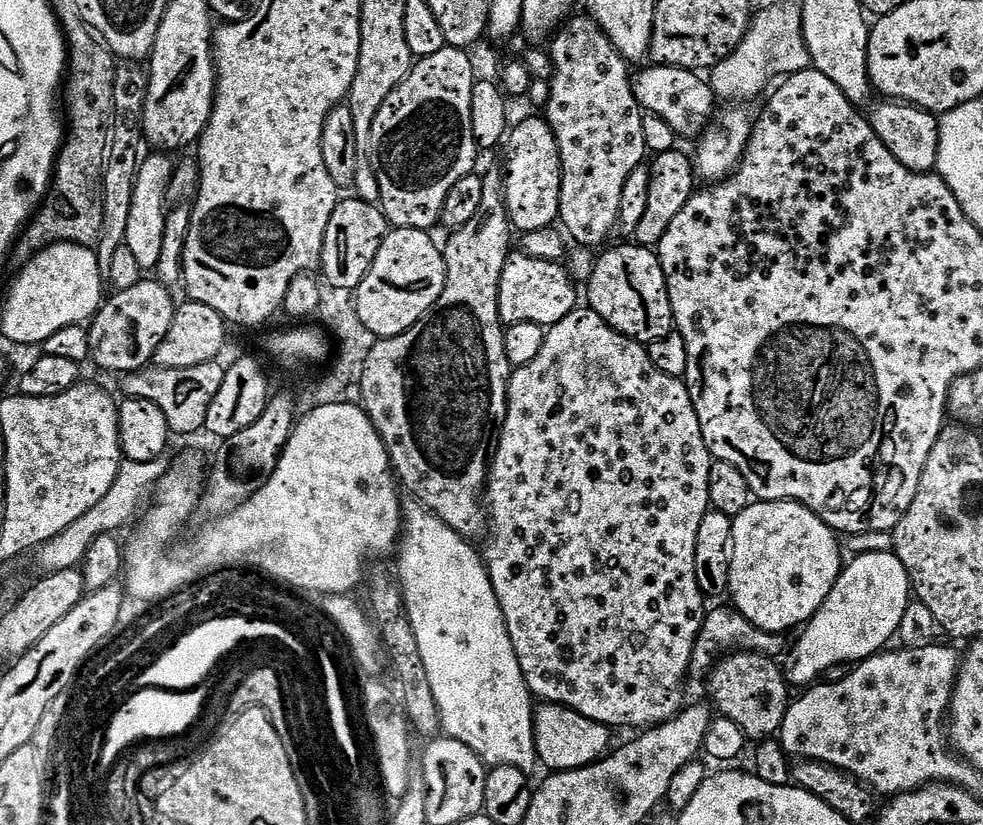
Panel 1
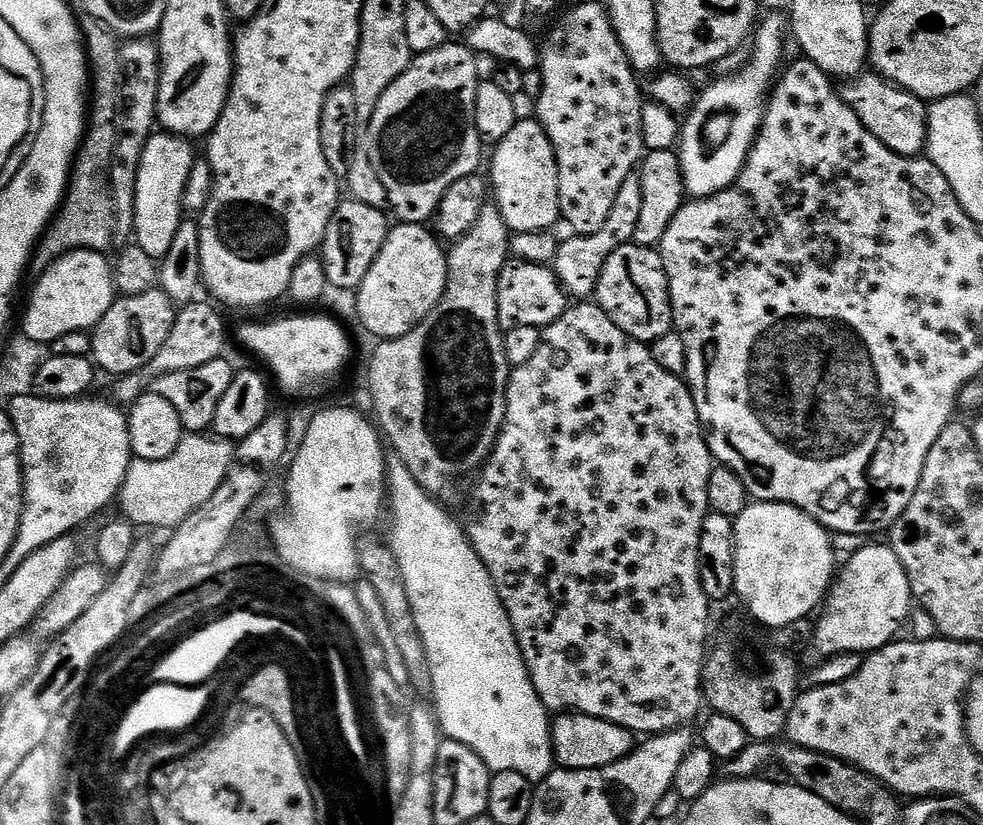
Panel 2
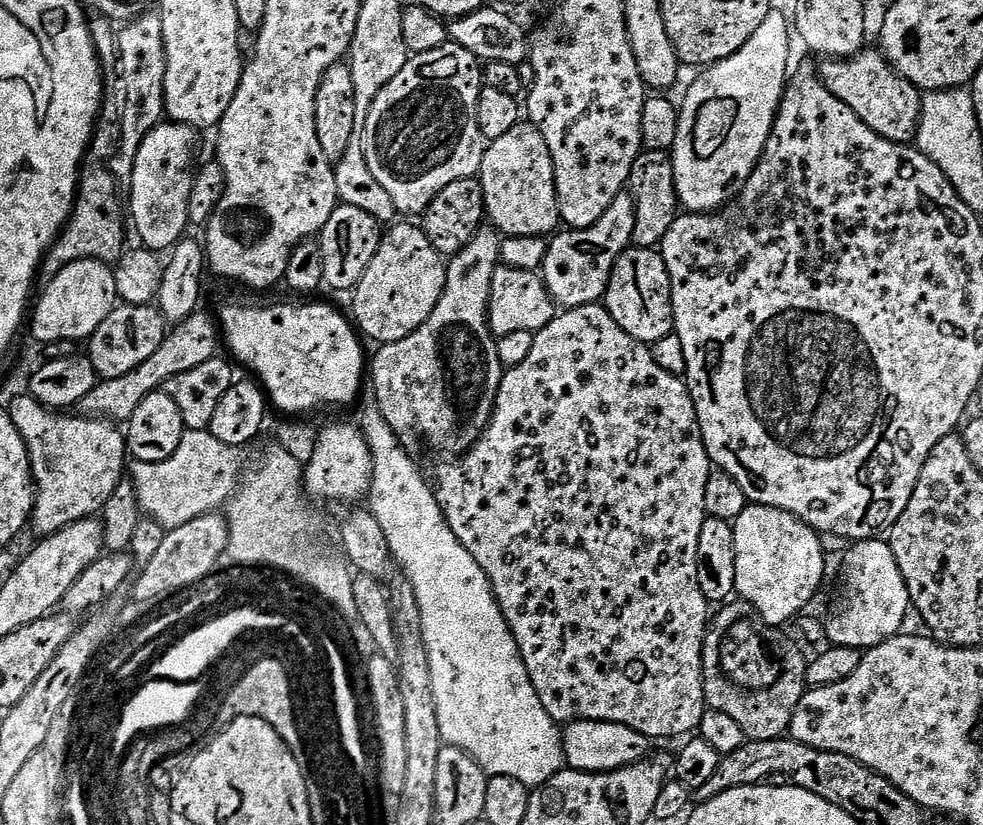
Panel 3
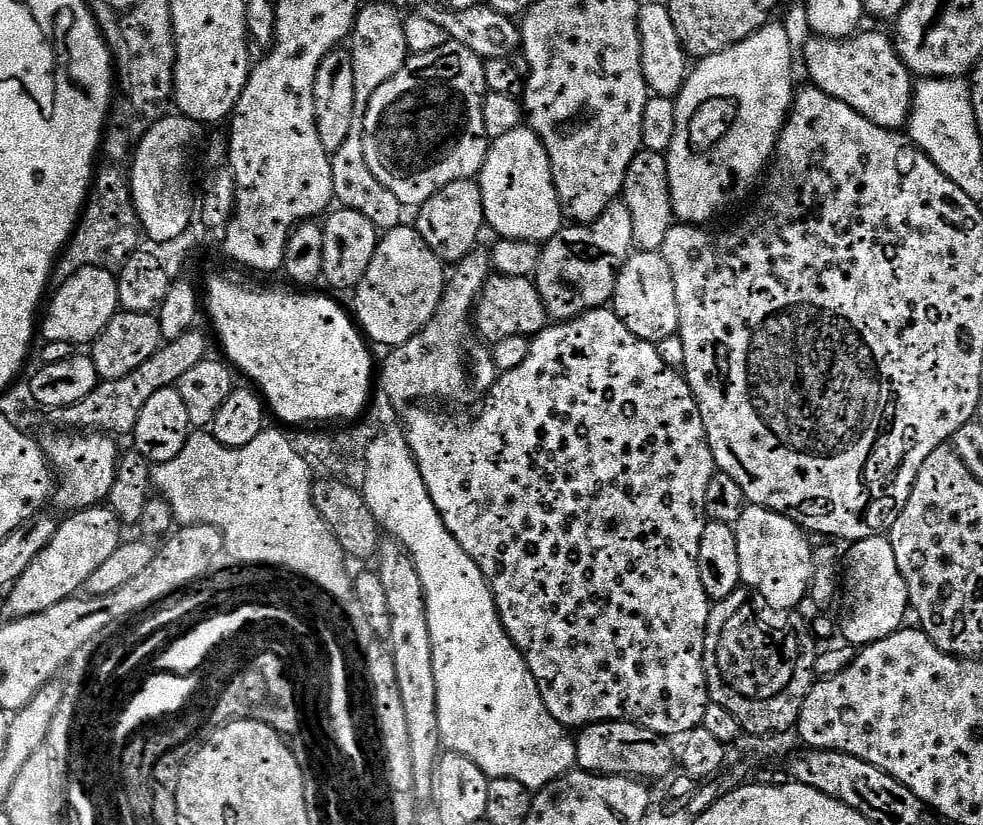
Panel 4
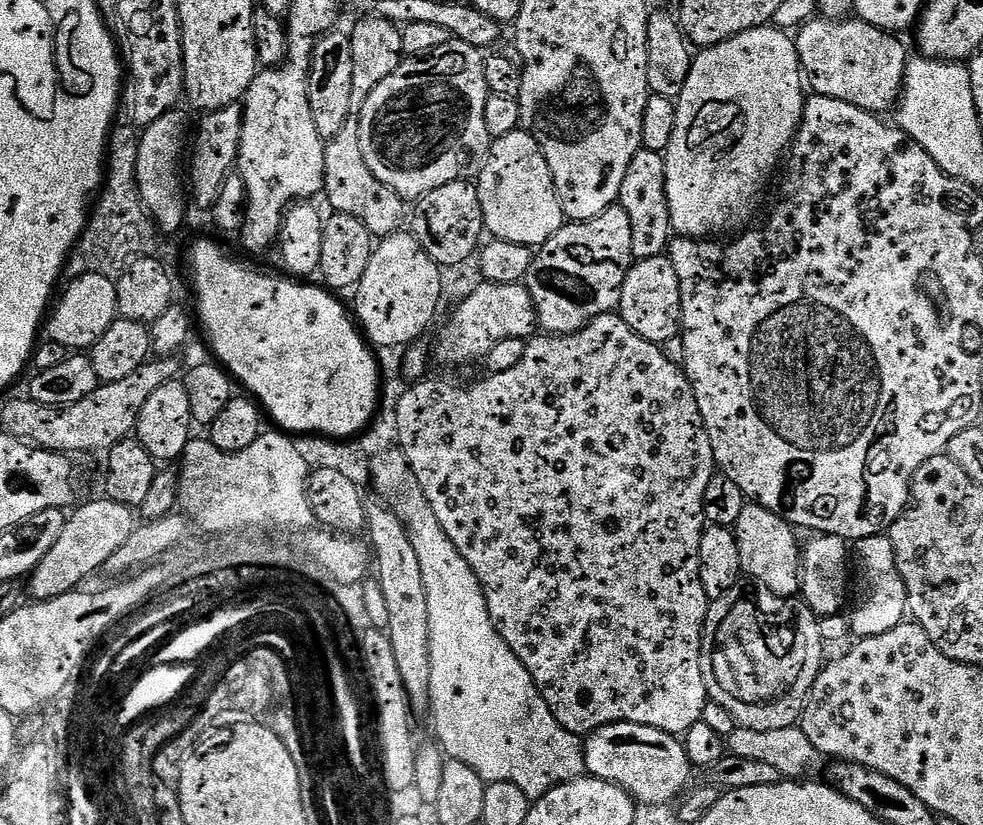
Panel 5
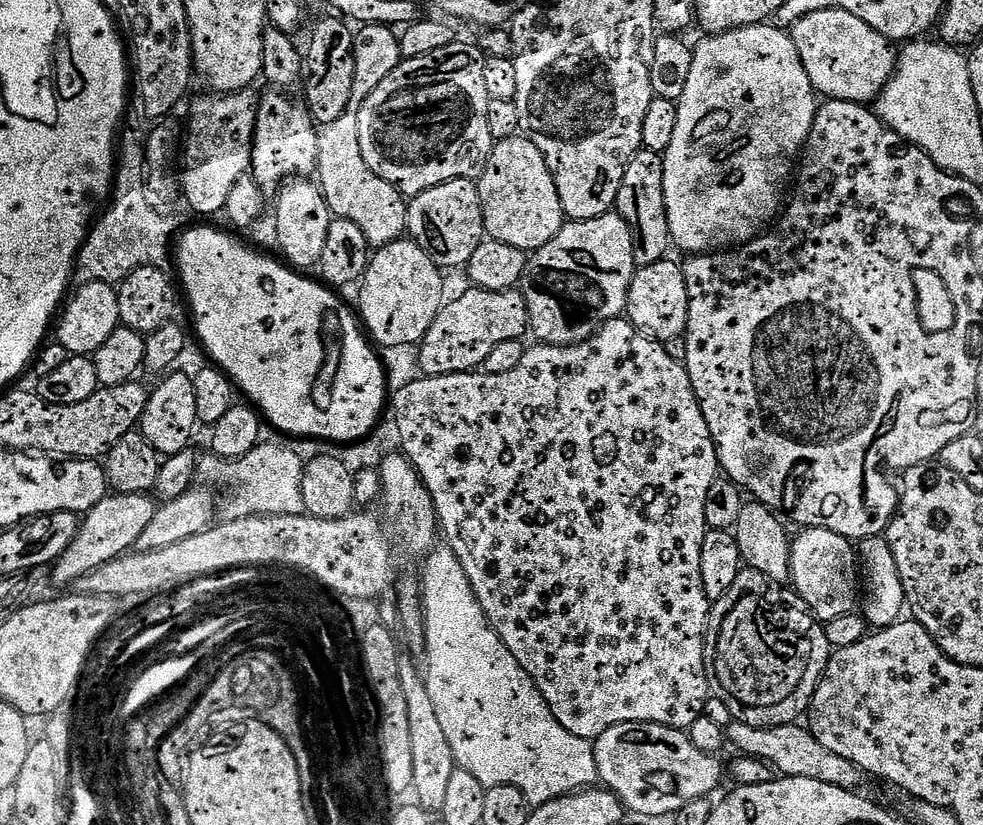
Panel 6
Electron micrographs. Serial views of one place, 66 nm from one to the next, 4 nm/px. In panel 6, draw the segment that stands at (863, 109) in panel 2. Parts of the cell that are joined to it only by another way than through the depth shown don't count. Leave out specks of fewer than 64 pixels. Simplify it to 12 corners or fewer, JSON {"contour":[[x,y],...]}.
{"contour":[[844,9],[790,29],[821,97],[879,100],[893,41]]}

